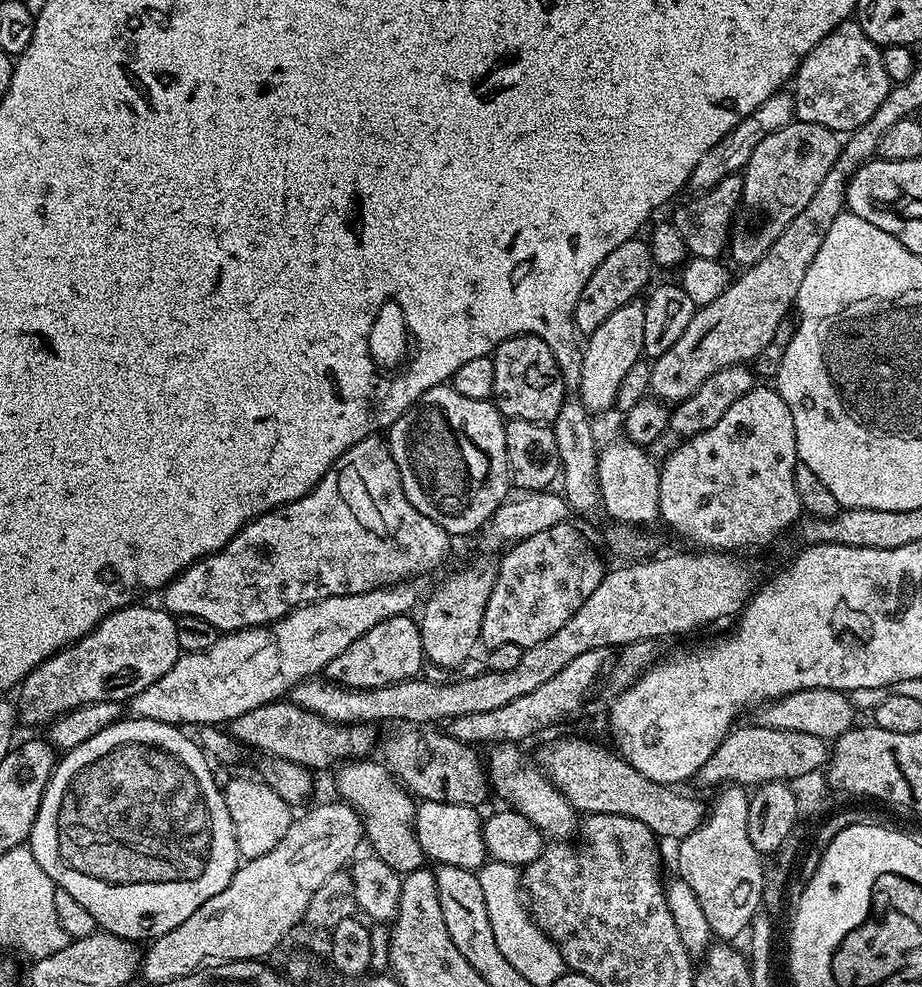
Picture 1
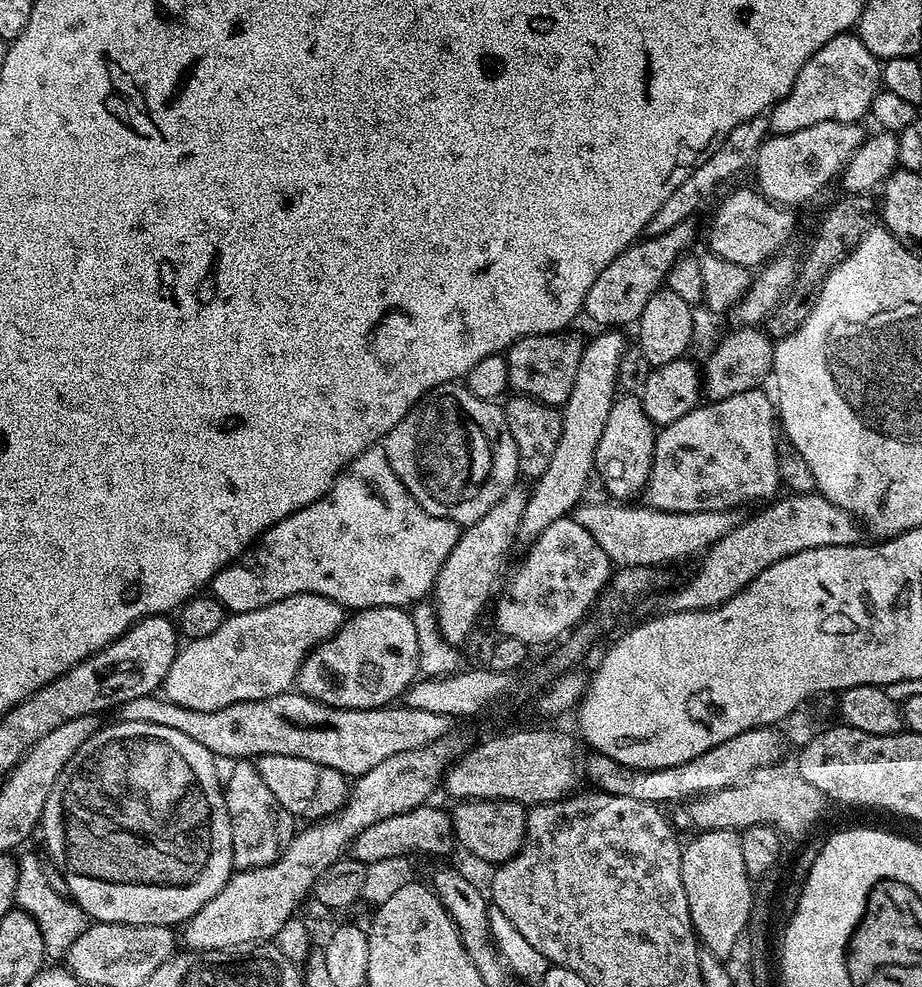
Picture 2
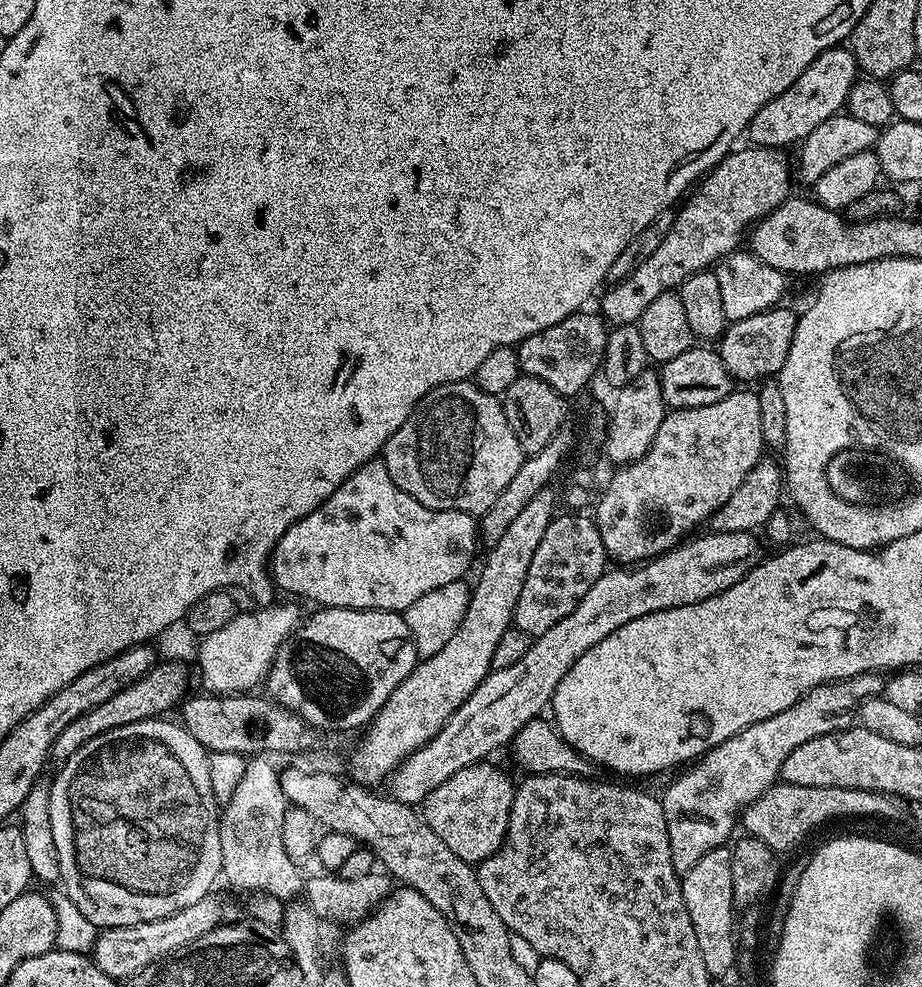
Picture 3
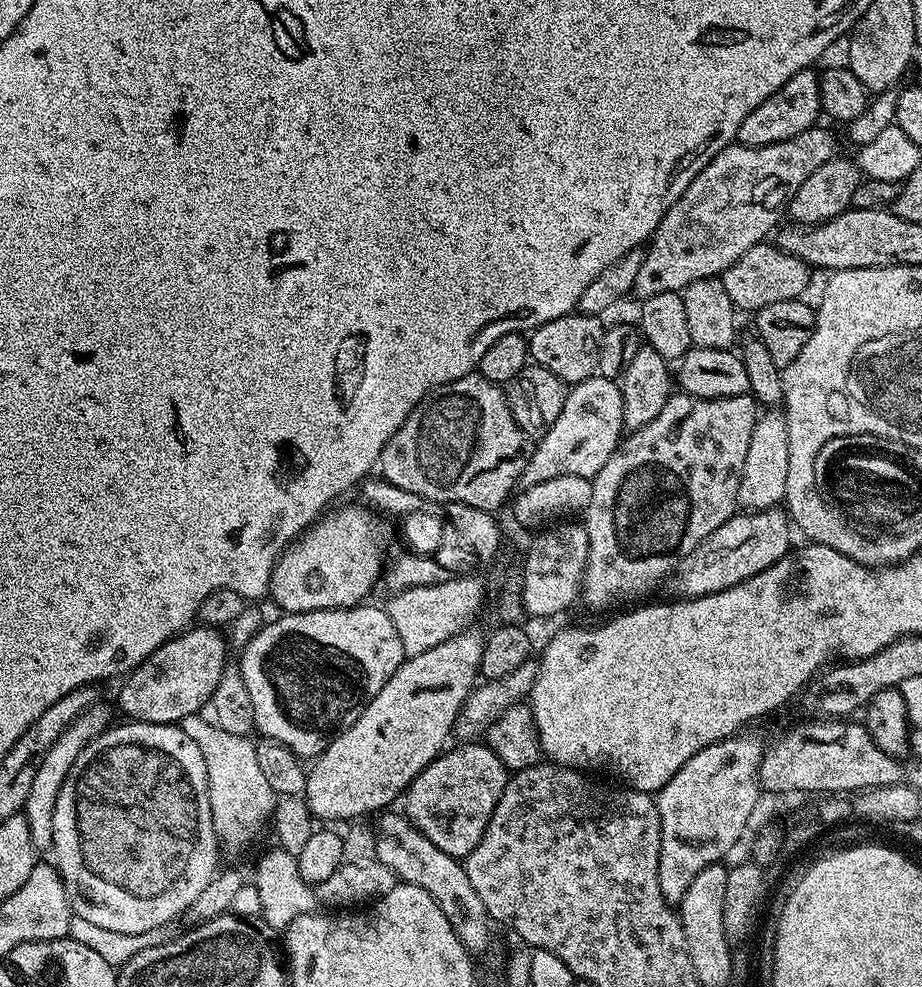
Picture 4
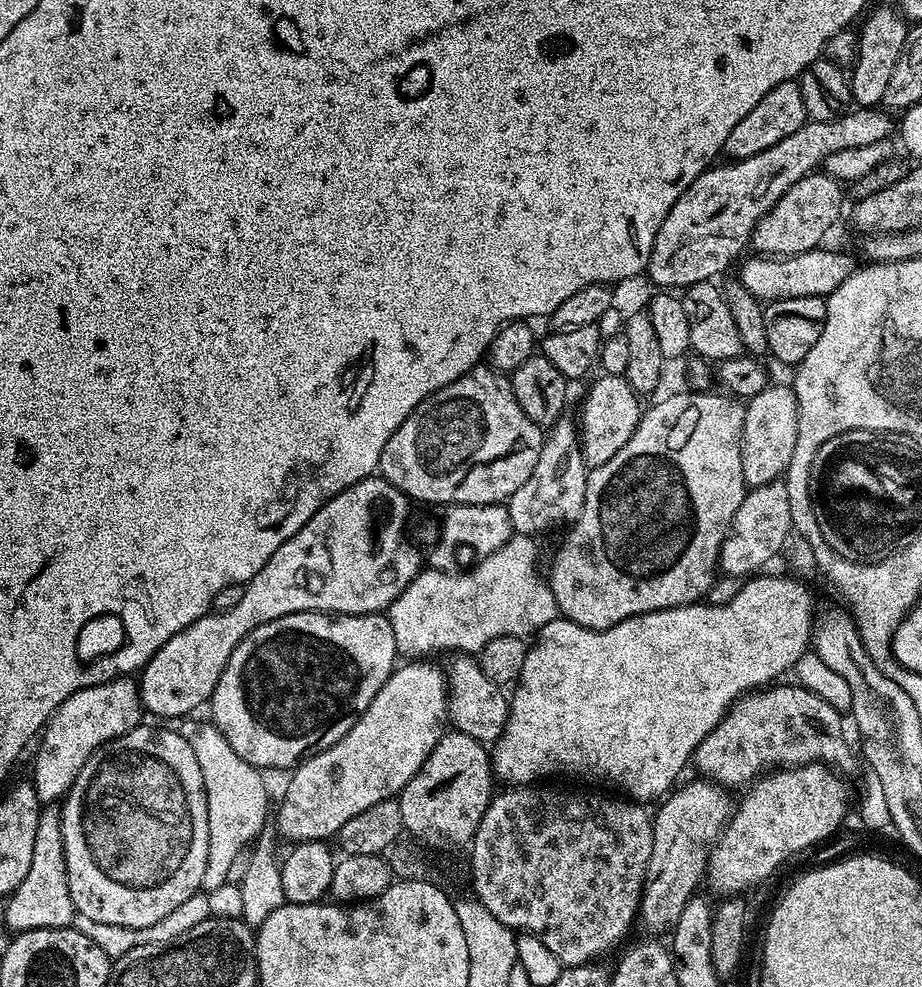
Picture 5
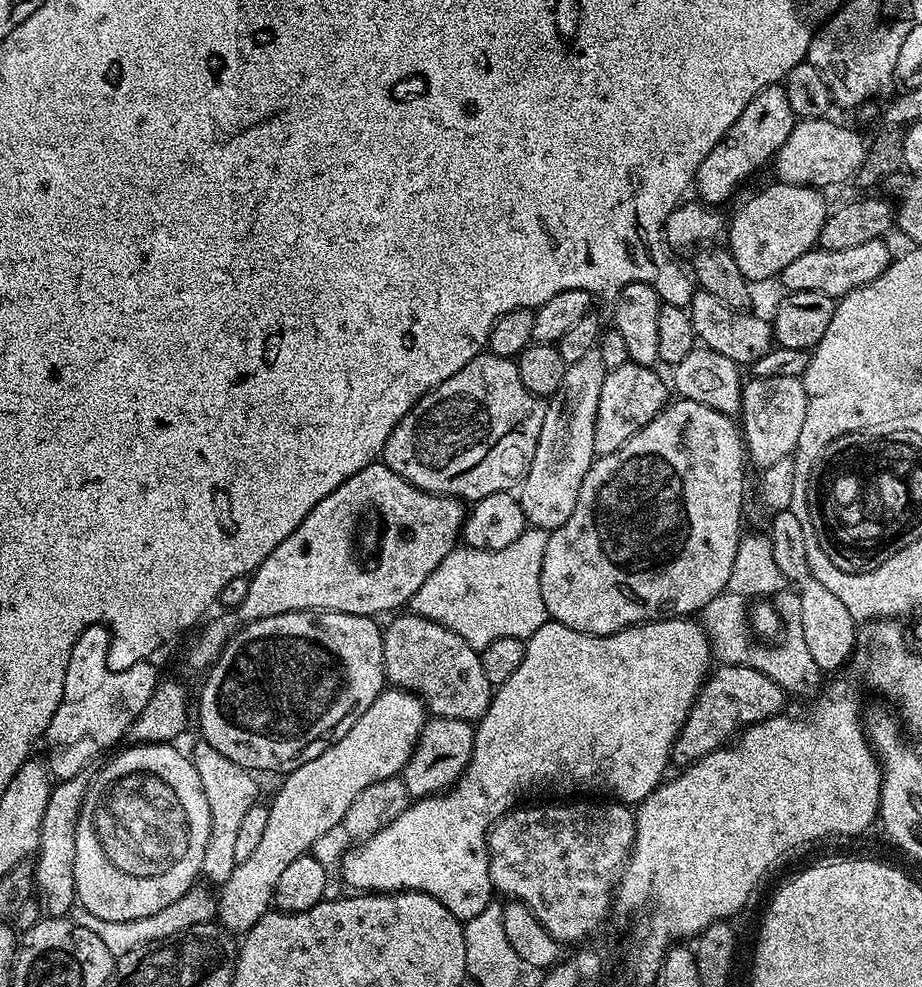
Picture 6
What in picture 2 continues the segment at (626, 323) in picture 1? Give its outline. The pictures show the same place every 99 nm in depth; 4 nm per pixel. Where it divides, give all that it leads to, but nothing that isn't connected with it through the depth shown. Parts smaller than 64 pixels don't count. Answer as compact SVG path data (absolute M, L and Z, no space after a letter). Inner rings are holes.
M604 330L601 336L596 336L585 343L584 353L578 362L578 374L574 374L574 386L570 390L570 398L562 406L562 438L558 438L558 446L550 458L550 466L546 466L546 474L535 477L536 484L530 488L530 495L525 499L522 510L522 522L518 522L516 534L517 545L529 546L535 542L540 534L556 519L567 517L585 499L584 491L588 488L588 479L593 479L596 467L596 451L598 438L602 438L602 430L606 426L606 417L610 415L610 406L618 398L618 366L622 362L626 351L623 331Z

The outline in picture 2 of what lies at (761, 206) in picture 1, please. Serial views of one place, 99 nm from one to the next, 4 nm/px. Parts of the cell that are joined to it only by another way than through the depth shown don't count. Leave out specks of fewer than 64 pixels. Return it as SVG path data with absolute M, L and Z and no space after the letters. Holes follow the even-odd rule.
M818 122L818 126L806 126L806 130L794 130L794 134L769 135L754 157L755 187L760 195L781 206L797 206L796 204L804 204L807 200L814 199L835 176L837 179L843 173L852 155L863 146L866 132L860 127L859 123Z

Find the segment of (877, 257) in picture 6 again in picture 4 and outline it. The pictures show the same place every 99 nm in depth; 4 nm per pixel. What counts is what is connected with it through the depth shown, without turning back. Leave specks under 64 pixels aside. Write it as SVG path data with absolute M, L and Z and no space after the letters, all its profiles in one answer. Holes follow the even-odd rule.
M765 242L750 246L734 266L722 274L722 287L730 294L732 307L741 313L755 314L774 302L786 302L803 297L804 287L808 284L809 265L806 265L794 254L783 252L775 243Z

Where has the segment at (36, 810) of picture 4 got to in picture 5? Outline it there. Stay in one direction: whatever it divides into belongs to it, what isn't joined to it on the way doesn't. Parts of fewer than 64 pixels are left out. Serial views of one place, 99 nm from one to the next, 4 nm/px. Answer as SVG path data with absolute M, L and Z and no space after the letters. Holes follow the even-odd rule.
M117 676L115 680L105 684L99 684L93 688L83 688L70 694L70 698L66 698L66 702L62 702L62 706L58 706L56 713L44 725L38 737L38 743L35 745L35 748L37 747L36 757L32 760L30 782L36 791L37 801L44 806L63 801L72 788L74 778L90 758L90 754L94 754L101 746L126 734L132 728L141 727L140 716L142 717L140 690L137 681L127 676Z

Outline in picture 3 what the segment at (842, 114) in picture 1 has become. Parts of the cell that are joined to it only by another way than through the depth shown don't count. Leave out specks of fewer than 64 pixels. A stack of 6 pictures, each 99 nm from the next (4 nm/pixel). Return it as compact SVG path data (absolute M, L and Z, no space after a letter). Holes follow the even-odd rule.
M837 46L827 48L790 86L790 90L782 90L778 98L770 98L758 114L750 122L746 133L747 139L757 148L774 148L777 150L787 149L787 144L799 145L805 138L826 122L826 118L837 115L845 107L851 88L858 79L858 67L855 54L851 47Z

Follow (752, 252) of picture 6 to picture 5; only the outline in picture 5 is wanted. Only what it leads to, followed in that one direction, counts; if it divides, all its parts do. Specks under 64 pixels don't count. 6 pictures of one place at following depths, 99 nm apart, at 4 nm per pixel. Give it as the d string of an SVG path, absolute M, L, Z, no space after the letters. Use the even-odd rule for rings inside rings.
M823 170L803 176L758 222L752 231L750 248L753 253L765 256L793 256L819 248L825 243L824 235L836 224L840 207L846 201L846 192L841 181L835 180Z

